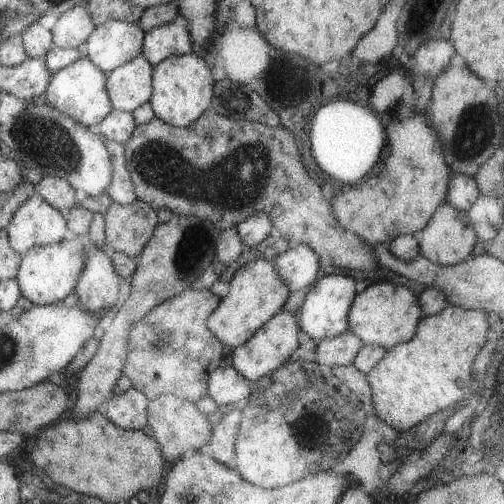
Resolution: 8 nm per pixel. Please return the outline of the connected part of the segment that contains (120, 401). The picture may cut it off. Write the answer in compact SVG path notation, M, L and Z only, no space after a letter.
M130 386L119 395L110 397L97 410L112 424L123 429L143 429L147 424L147 406L149 399Z

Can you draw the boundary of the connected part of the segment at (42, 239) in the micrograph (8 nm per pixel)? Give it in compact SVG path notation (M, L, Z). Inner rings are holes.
M34 194L18 207L5 229L10 246L22 257L29 248L62 241L67 217Z

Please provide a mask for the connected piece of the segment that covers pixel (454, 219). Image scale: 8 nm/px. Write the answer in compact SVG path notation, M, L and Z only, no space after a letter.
M442 203L422 230L420 255L442 266L458 264L472 255L477 236L465 212Z

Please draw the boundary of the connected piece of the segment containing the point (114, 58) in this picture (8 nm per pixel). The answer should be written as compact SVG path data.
M108 19L86 40L86 56L108 74L141 52L144 35L138 24Z

